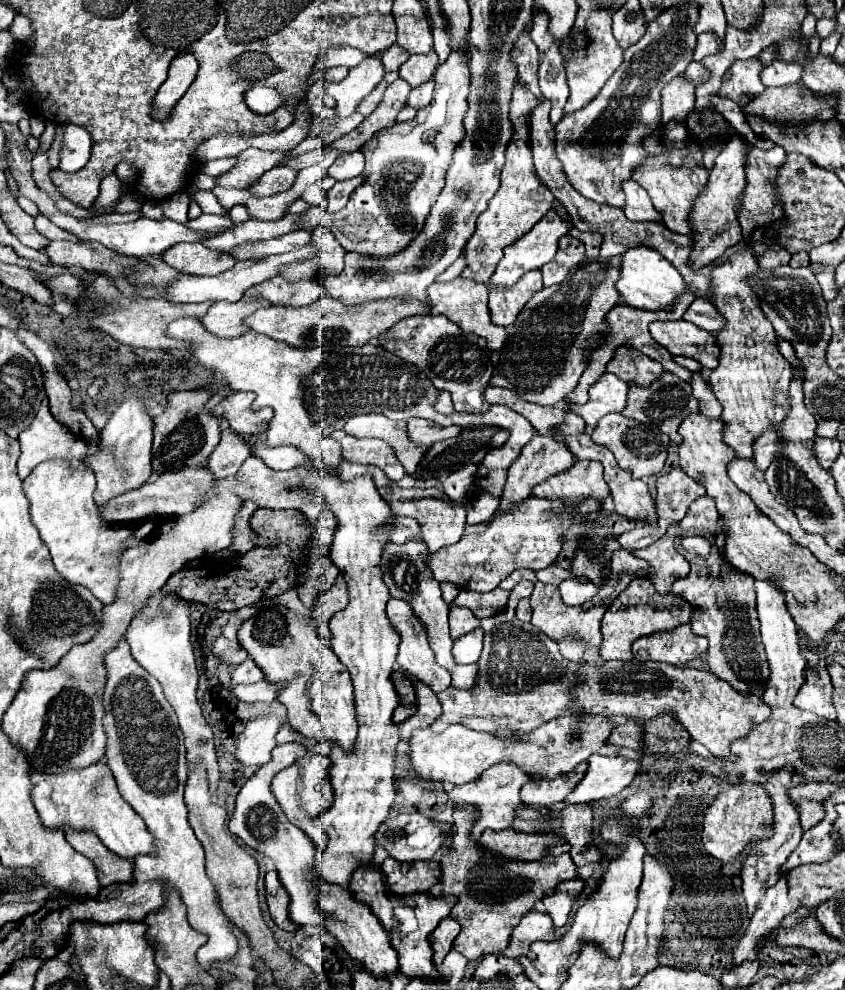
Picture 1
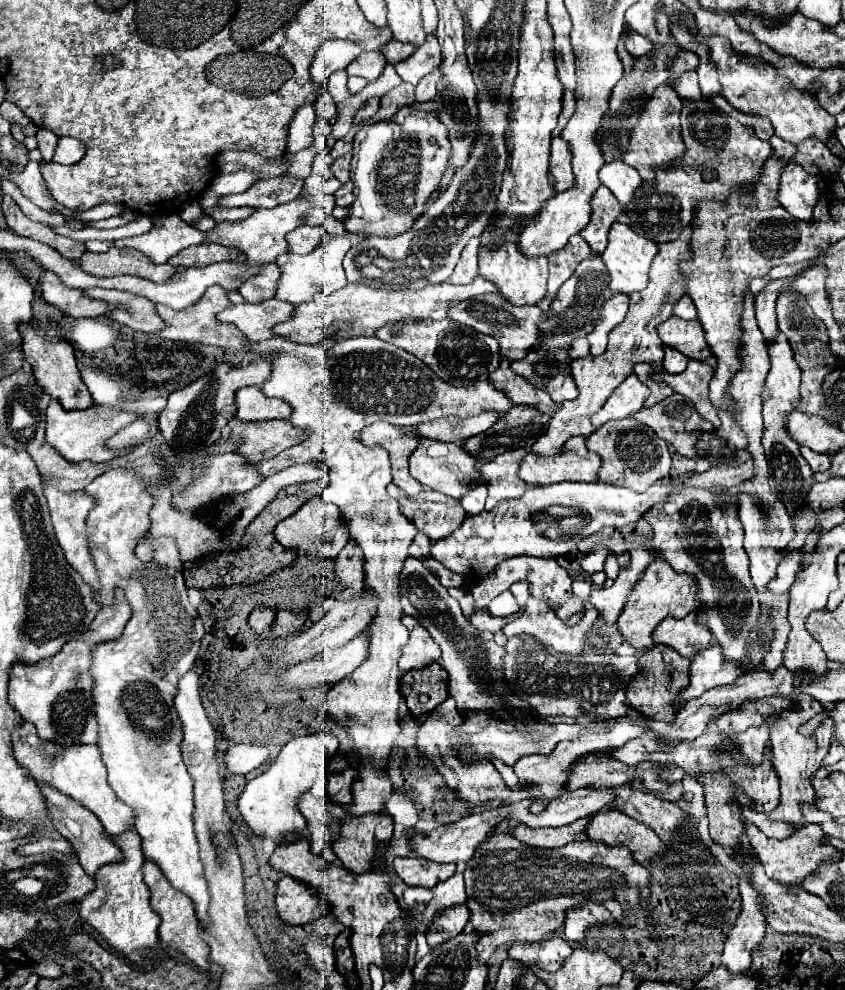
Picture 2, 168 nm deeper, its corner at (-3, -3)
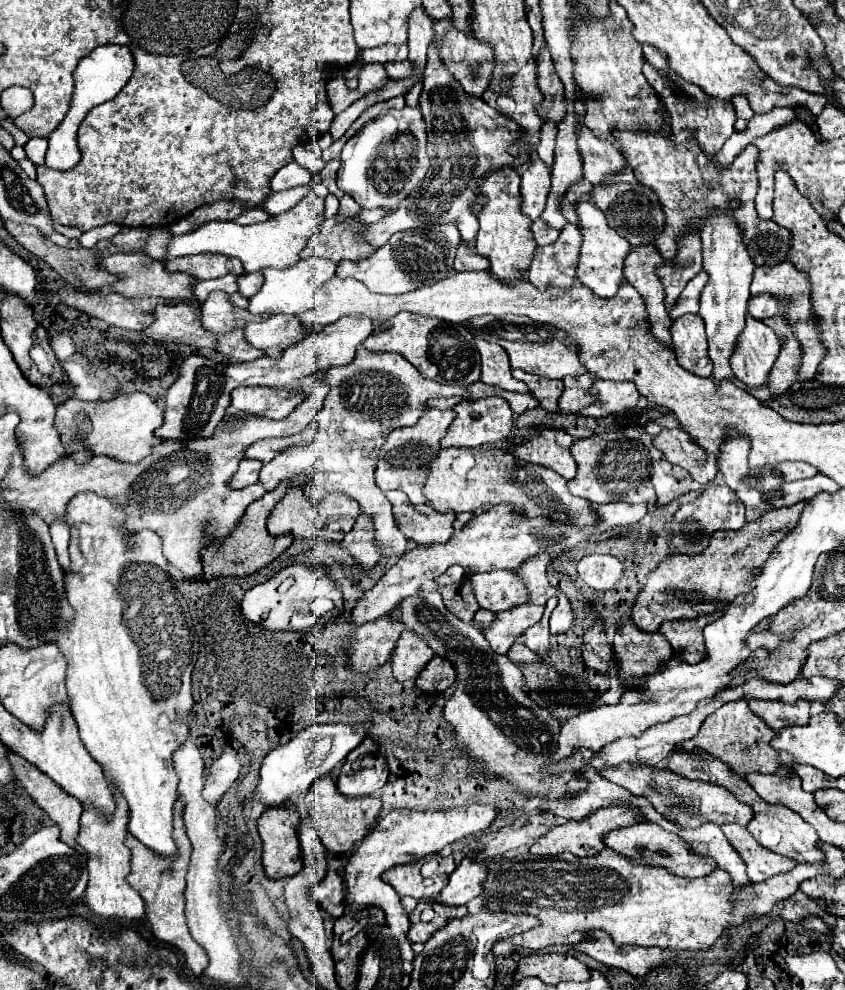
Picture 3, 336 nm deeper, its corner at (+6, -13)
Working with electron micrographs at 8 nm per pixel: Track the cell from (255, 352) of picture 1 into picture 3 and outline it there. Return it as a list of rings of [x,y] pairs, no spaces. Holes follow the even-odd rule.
[[[360,347],[358,349],[358,353],[356,353],[356,357],[354,357],[354,361],[352,363],[348,363],[346,367],[330,367],[330,369],[326,369],[324,371],[324,375],[326,375],[326,379],[328,379],[328,385],[330,385],[330,399],[326,397],[326,403],[324,403],[324,407],[322,407],[322,411],[318,413],[318,437],[316,437],[316,441],[314,441],[314,445],[306,445],[306,447],[294,447],[290,448],[279,455],[276,455],[276,459],[272,459],[270,463],[264,463],[264,467],[262,467],[262,471],[260,471],[260,483],[262,483],[262,487],[266,489],[266,491],[272,491],[272,489],[276,489],[278,487],[278,483],[282,481],[282,479],[286,479],[286,477],[294,477],[294,475],[308,475],[310,477],[310,487],[306,487],[306,489],[312,489],[312,485],[320,485],[324,491],[342,491],[342,493],[348,493],[350,497],[354,497],[358,503],[360,503],[360,511],[362,513],[366,513],[372,521],[374,521],[374,527],[376,527],[376,541],[382,545],[382,549],[384,549],[384,555],[390,555],[390,553],[396,553],[396,555],[402,555],[402,553],[406,553],[406,545],[408,545],[408,539],[400,533],[400,529],[398,529],[398,525],[396,525],[396,521],[394,521],[394,515],[392,515],[392,505],[390,505],[390,501],[386,499],[386,495],[376,487],[376,483],[374,483],[374,467],[370,467],[370,465],[366,465],[366,451],[364,451],[364,441],[366,441],[366,433],[382,433],[382,435],[388,435],[388,431],[394,431],[394,429],[398,429],[398,427],[404,427],[404,425],[414,425],[416,421],[418,421],[418,417],[424,413],[424,409],[428,409],[426,407],[426,401],[428,399],[434,399],[434,397],[462,397],[462,399],[468,399],[470,401],[470,395],[468,395],[468,391],[464,389],[464,387],[452,387],[452,385],[442,385],[442,383],[434,383],[434,379],[428,379],[428,377],[424,377],[412,363],[408,363],[408,359],[404,359],[402,355],[398,355],[398,353],[376,353],[376,351],[368,351],[368,349],[364,349],[364,347]]]

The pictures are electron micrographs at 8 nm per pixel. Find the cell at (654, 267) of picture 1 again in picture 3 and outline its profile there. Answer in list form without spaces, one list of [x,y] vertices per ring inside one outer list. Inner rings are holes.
[[[580,201],[576,205],[578,213],[578,229],[582,235],[582,245],[580,245],[580,259],[576,267],[576,275],[582,285],[590,287],[596,295],[600,297],[612,297],[616,295],[620,283],[624,281],[624,259],[630,251],[630,243],[612,229],[604,217],[604,213],[590,201]]]

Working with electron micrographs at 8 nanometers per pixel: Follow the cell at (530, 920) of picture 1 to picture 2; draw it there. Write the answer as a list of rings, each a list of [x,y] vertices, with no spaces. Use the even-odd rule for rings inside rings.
[[[543,939],[539,943],[517,941],[509,947],[509,957],[525,965],[537,965],[543,971],[557,971],[571,951],[565,939]]]

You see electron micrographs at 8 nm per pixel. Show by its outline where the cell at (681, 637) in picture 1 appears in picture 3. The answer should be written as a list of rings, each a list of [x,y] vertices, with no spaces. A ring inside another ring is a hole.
[[[720,613],[712,615],[700,615],[694,619],[678,619],[678,621],[664,621],[660,625],[660,633],[668,639],[668,643],[680,651],[680,661],[696,663],[704,659],[706,647],[704,647],[704,627],[712,623]]]

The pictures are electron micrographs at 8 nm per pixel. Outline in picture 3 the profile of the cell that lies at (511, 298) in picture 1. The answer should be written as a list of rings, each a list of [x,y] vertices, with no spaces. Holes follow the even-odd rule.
[[[512,167],[494,169],[482,179],[478,189],[486,197],[486,205],[478,213],[480,231],[476,237],[476,251],[490,259],[488,271],[496,279],[514,283],[516,279],[524,277],[524,271],[528,271],[536,249],[536,241],[530,233],[532,221],[520,213],[520,173]]]

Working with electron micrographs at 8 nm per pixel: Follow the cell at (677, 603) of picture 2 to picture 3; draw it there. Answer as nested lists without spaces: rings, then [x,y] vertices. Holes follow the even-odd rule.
[[[802,503],[792,507],[780,507],[766,511],[760,519],[746,523],[738,531],[714,531],[708,537],[708,547],[700,553],[670,553],[656,571],[648,575],[648,583],[638,595],[638,601],[632,609],[632,621],[636,627],[648,633],[656,633],[662,621],[676,621],[680,617],[696,617],[698,613],[716,613],[724,611],[724,607],[740,593],[746,593],[754,589],[754,575],[752,571],[762,567],[768,553],[782,541],[782,537],[792,531],[800,519]],[[672,589],[678,591],[704,591],[710,601],[704,601],[700,605],[684,603],[684,599],[672,599]]]

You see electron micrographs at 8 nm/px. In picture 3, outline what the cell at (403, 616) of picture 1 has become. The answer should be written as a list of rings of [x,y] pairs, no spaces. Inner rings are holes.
[[[406,631],[396,641],[392,651],[392,669],[398,681],[416,679],[416,675],[426,667],[426,663],[434,657],[434,651],[414,633]]]

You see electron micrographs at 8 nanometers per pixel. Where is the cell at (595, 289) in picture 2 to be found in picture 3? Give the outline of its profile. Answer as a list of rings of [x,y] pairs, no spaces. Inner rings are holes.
[[[520,369],[514,371],[514,377],[528,385],[530,393],[540,401],[540,407],[544,407],[550,413],[558,411],[558,399],[560,399],[562,389],[564,389],[562,381],[546,379],[546,377],[532,375],[532,373],[526,373],[526,371],[520,371]]]

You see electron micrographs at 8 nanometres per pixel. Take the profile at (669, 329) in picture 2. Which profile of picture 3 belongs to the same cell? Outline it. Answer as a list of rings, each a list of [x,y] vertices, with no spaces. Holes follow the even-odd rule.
[[[684,315],[674,319],[670,331],[678,363],[700,377],[710,377],[712,361],[708,359],[708,341],[700,315]]]

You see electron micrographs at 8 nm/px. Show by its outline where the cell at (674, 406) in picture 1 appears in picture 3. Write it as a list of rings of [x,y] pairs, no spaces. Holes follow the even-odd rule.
[[[664,429],[654,437],[658,447],[670,463],[684,467],[700,485],[710,483],[716,477],[716,457],[708,455],[688,433],[682,429]]]

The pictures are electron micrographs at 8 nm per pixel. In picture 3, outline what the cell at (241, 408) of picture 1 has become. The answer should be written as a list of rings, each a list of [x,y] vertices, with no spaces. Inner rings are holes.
[[[238,387],[232,391],[232,409],[268,419],[284,419],[302,403],[302,399],[302,391],[288,395],[288,389],[284,387]]]

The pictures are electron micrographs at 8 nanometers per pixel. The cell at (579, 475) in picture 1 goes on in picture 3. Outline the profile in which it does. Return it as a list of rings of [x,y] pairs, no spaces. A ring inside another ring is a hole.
[[[536,427],[536,431],[538,431],[538,437],[532,437],[524,443],[514,445],[512,453],[520,459],[540,463],[560,473],[564,479],[576,477],[576,461],[570,455],[570,445],[574,439],[562,429]]]

